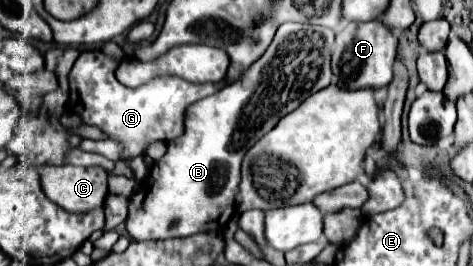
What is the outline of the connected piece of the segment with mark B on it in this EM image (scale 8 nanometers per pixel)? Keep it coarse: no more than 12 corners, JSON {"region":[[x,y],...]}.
{"region":[[285,22],[187,108],[129,198],[133,240],[217,232],[245,152],[331,84],[335,34]]}

